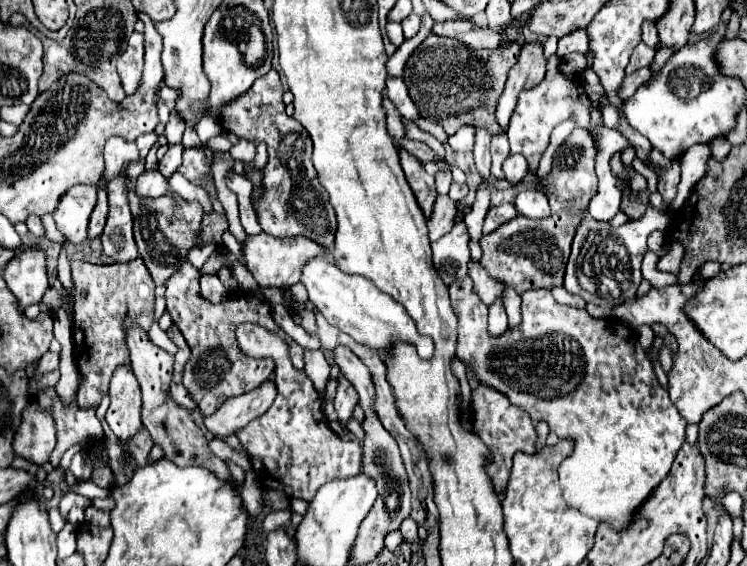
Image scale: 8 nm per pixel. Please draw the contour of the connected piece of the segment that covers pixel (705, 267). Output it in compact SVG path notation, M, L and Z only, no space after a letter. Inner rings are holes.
M704 262L702 264L702 268L700 268L700 272L696 274L696 278L698 276L702 276L702 278L712 278L712 276L718 276L722 272L722 264L720 262Z

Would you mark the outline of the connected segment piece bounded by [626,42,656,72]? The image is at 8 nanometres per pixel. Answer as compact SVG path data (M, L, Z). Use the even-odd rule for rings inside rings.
M640 42L640 44L634 48L632 56L630 56L630 62L628 62L628 66L626 66L626 72L634 72L634 70L638 70L638 68L650 66L652 60L654 60L654 54L656 54L654 48L650 48L650 46L646 46L644 42Z

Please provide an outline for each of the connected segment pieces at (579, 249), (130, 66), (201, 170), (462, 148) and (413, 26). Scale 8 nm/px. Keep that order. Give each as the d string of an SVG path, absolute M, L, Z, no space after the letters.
M648 204L646 212L638 220L628 220L626 224L614 228L610 222L596 222L586 216L576 230L572 242L572 254L566 266L564 288L572 294L582 296L586 302L598 306L620 306L634 300L636 290L642 280L640 264L646 254L646 238L654 230L654 206Z
M132 32L126 52L118 58L118 76L128 96L134 94L140 84L142 64L144 64L144 34Z
M188 148L188 150L184 150L184 162L180 164L178 172L180 172L184 178L188 178L192 184L200 186L200 176L210 172L210 168L208 168L206 162L204 162L204 152L202 152L202 148Z
M462 126L454 136L448 138L448 144L456 152L470 152L474 148L474 132L476 132L476 126Z
M410 14L408 18L404 18L402 28L404 28L404 38L416 36L418 34L418 28L420 28L420 16L418 14Z

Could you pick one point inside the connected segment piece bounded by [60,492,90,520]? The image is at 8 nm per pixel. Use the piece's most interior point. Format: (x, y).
(70, 499)

